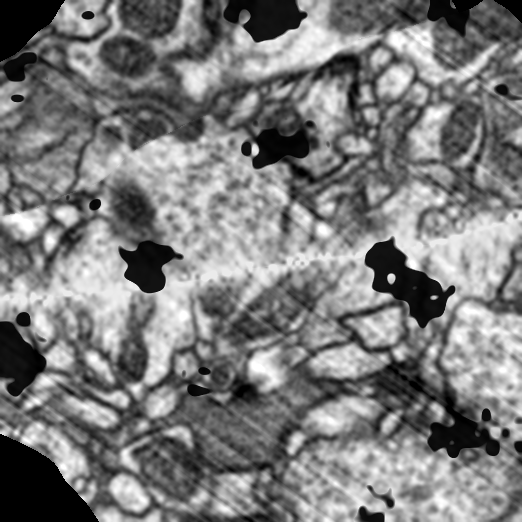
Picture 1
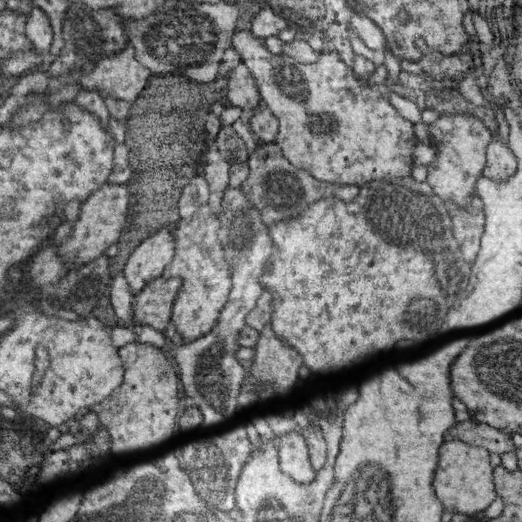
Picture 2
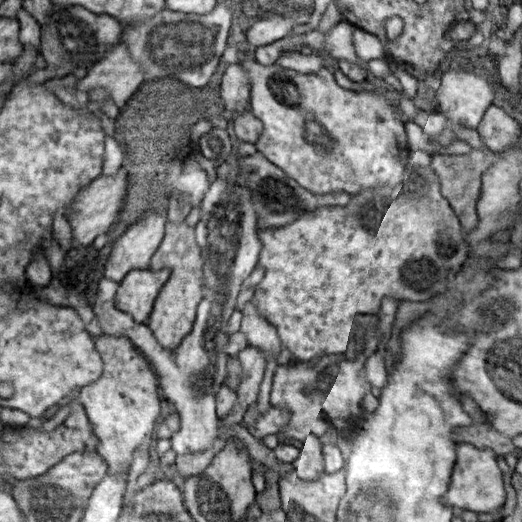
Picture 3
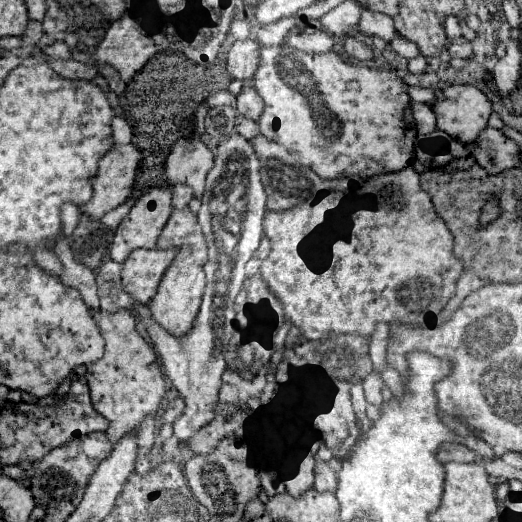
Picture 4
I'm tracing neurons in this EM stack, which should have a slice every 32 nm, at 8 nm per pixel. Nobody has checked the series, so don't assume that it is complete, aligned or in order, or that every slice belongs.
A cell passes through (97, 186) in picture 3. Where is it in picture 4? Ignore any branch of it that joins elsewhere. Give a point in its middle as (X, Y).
(119, 169)

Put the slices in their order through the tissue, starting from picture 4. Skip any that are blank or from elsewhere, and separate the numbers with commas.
4, 1, 3, 2

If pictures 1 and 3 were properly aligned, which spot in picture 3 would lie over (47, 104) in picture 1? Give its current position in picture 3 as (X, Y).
(515, 224)

